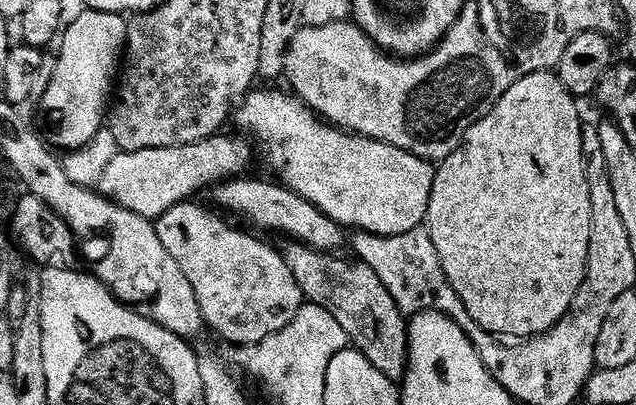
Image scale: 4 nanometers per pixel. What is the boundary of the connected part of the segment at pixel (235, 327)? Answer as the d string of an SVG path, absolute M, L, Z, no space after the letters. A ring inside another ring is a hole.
M187 202L185 204L177 204L172 206L172 210L168 210L163 216L158 217L156 227L160 234L160 242L164 242L164 250L168 250L168 254L172 254L172 258L176 258L176 262L180 266L180 270L184 270L184 278L188 278L188 282L192 286L192 290L196 294L196 302L202 311L202 319L205 327L210 328L214 332L219 332L226 340L231 340L234 344L242 344L241 346L253 346L259 344L264 338L268 338L272 334L276 334L280 330L284 330L284 326L288 326L288 322L292 322L292 318L296 318L296 314L302 309L304 297L300 286L296 286L296 278L292 278L292 270L288 270L285 255L281 251L278 252L270 245L265 244L262 240L257 240L254 236L249 236L246 232L241 232L238 228L229 228L221 215L213 216L206 208L194 204L198 202Z

